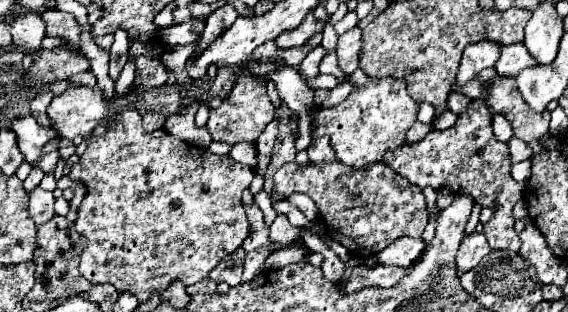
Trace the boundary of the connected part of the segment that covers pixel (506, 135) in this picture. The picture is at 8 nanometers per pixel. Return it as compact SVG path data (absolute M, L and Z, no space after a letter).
M497 114L497 116L493 118L493 122L495 122L495 126L493 126L495 138L501 140L501 142L509 142L509 138L513 138L513 128L511 128L509 122L505 120L505 116Z

